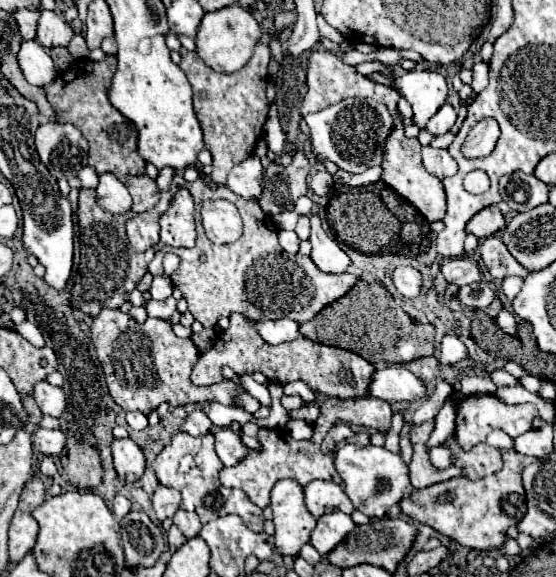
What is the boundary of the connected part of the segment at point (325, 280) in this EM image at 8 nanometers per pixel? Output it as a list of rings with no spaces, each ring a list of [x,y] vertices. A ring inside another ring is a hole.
[[[183,172],[173,176],[171,188],[161,192],[161,198],[153,210],[147,210],[131,220],[127,220],[127,238],[135,252],[145,252],[147,248],[159,242],[159,216],[169,206],[173,192],[183,186],[191,192],[196,206],[197,246],[192,249],[166,247],[157,252],[149,264],[149,272],[153,276],[163,274],[163,258],[167,252],[173,252],[180,257],[179,268],[171,274],[173,284],[181,290],[183,298],[189,304],[189,312],[203,324],[203,328],[213,328],[221,316],[229,316],[231,312],[241,312],[249,320],[265,322],[265,320],[279,320],[291,318],[295,322],[311,320],[321,308],[341,298],[355,282],[355,274],[327,274],[321,272],[309,256],[303,254],[287,254],[279,246],[277,226],[269,214],[265,214],[255,200],[245,200],[235,194],[227,186],[208,187],[203,180],[201,184],[189,184],[183,178]],[[205,198],[224,199],[232,202],[241,218],[243,218],[243,236],[235,244],[211,244],[205,236],[201,225],[201,216],[197,208]]]

